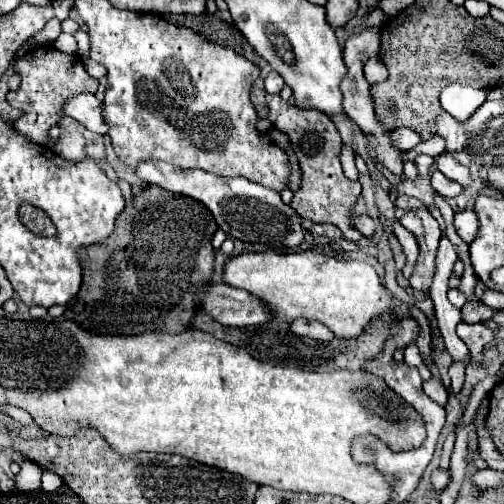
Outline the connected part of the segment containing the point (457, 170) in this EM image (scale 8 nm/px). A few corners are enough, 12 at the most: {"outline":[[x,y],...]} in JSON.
{"outline":[[452,154],[438,156],[438,170],[462,188],[472,184],[468,168]]}

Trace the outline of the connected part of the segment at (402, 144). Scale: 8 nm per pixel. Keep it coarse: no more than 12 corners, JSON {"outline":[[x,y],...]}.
{"outline":[[410,128],[392,132],[396,146],[402,150],[414,148],[420,140]]}

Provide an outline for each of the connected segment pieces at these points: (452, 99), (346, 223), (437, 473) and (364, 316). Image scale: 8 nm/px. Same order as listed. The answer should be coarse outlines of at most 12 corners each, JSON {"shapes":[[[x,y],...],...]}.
{"shapes":[[[448,84],[440,106],[468,120],[486,102],[486,92]],[[266,94],[266,118],[290,138],[302,182],[290,206],[348,240],[360,182],[340,166],[334,122]],[[434,470],[432,488],[436,492],[444,490],[450,478],[448,470]],[[230,258],[224,282],[284,322],[362,332],[394,306],[362,260]]]}

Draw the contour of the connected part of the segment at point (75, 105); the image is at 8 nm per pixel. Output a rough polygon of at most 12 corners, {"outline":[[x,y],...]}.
{"outline":[[94,94],[68,98],[62,112],[92,132],[108,132]]}

